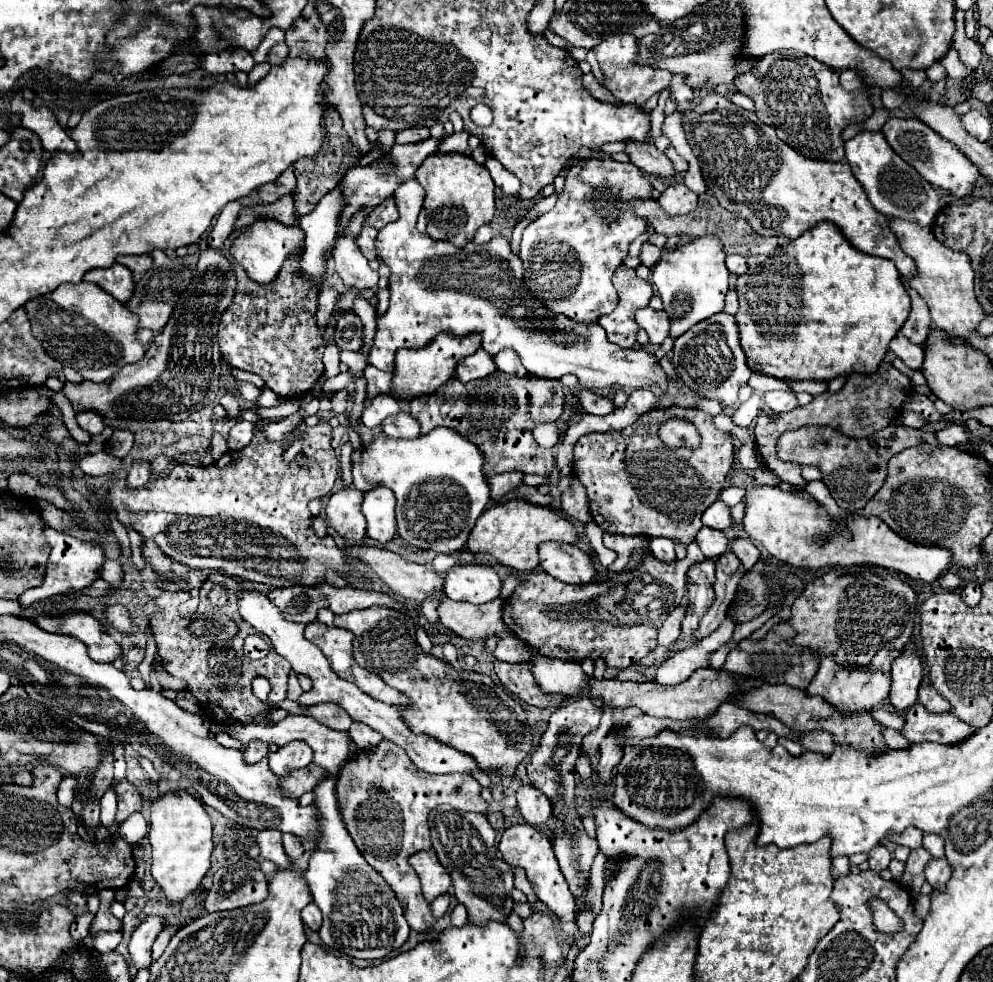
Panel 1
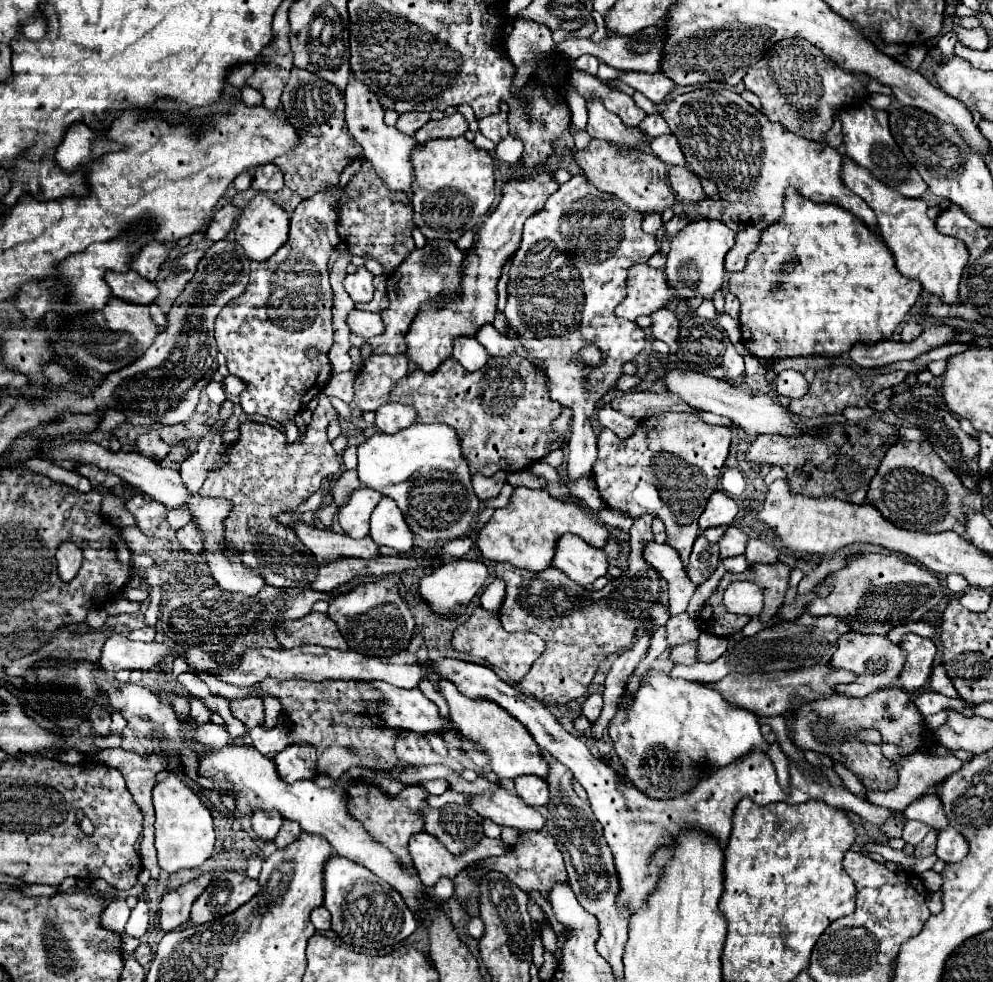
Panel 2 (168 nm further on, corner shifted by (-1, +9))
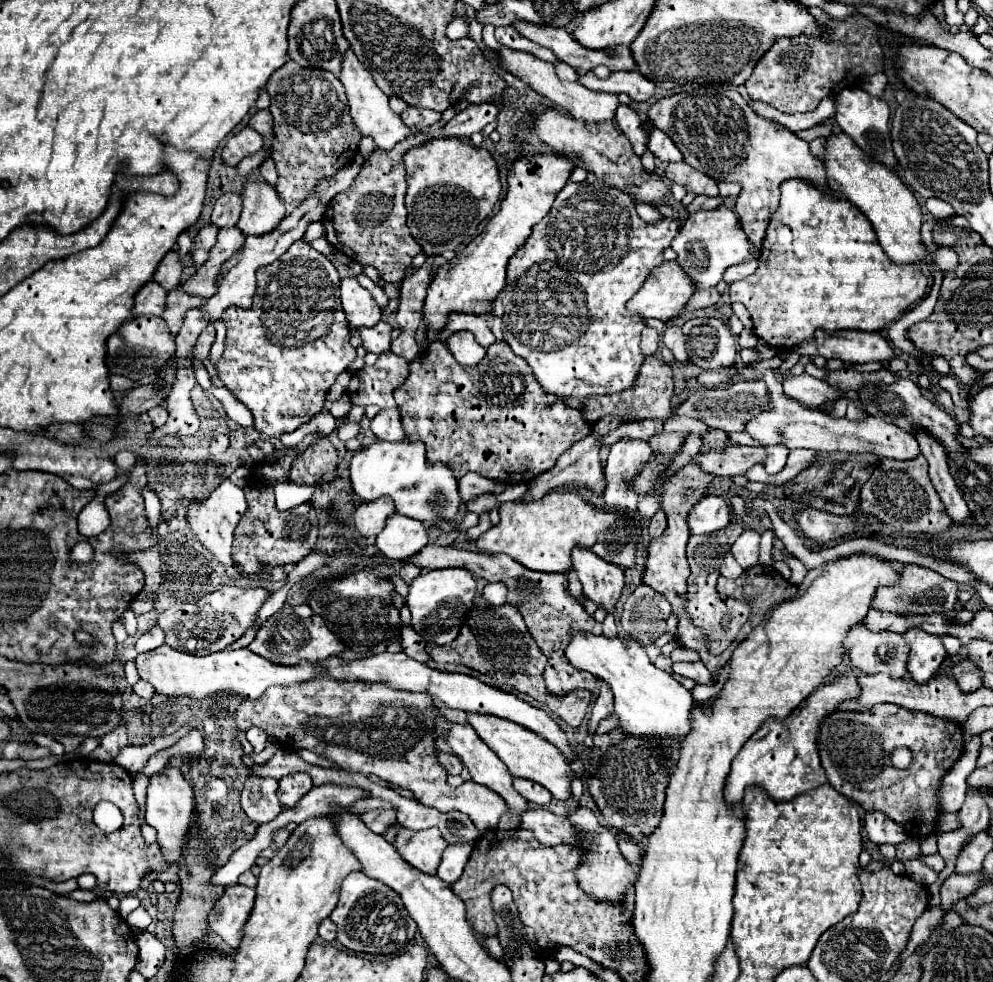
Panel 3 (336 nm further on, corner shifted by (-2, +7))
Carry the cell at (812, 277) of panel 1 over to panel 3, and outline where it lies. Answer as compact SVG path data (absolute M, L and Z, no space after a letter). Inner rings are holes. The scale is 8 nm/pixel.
M803 179L781 183L781 203L771 217L763 239L759 269L747 279L729 285L731 301L743 303L751 313L755 335L777 353L791 351L803 343L813 343L817 329L829 335L843 329L869 333L883 331L891 321L903 317L913 303L919 303L925 297L925 291L927 275L915 265L895 265L883 253L869 219L857 211L853 203L819 195L819 191Z

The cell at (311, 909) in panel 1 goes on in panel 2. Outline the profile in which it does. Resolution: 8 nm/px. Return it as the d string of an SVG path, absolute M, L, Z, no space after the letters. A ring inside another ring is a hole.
M318 907L312 911L312 923L318 931L328 931L330 929L330 913L326 907Z

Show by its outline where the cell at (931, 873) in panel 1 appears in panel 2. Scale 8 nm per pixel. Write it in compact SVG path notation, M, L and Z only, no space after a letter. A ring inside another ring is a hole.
M946 827L938 833L938 847L936 847L938 859L946 863L962 861L968 855L968 841L962 833L958 833L954 827Z

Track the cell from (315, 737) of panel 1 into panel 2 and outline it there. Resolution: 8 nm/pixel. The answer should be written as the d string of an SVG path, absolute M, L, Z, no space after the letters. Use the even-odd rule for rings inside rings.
M206 723L198 729L196 733L198 737L198 743L204 743L204 745L214 745L214 747L224 747L226 741L230 739L230 733L226 731L226 727L218 727L214 723Z

